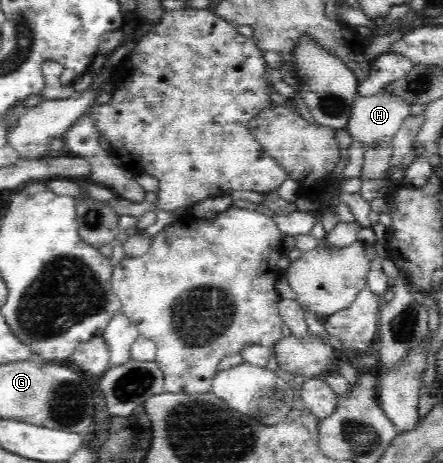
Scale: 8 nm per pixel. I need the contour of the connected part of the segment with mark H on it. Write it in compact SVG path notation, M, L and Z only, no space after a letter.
M388 90L379 91L372 95L357 95L355 104L351 107L349 124L346 127L353 140L364 143L366 149L378 145L385 139L391 139L401 130L401 124L405 122L411 113L411 104L403 100L395 93Z

